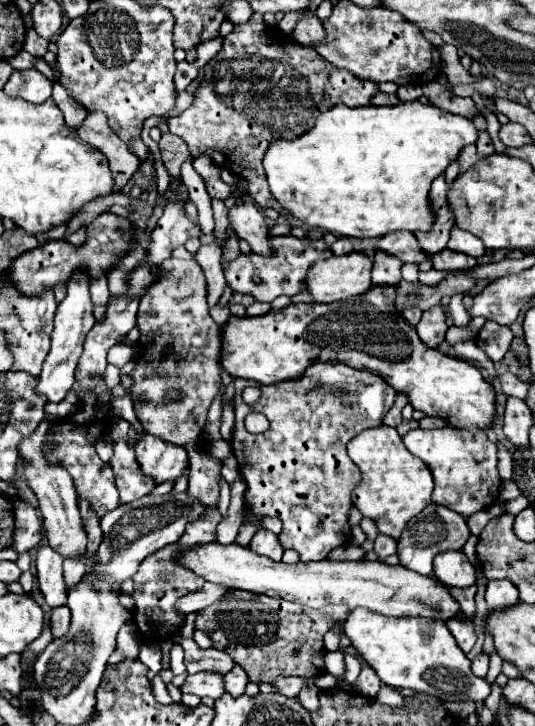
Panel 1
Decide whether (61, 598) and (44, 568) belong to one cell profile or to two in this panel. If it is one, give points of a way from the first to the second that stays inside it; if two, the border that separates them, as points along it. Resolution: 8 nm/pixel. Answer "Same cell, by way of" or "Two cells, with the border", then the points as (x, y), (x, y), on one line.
Same cell, by way of (42, 578)

